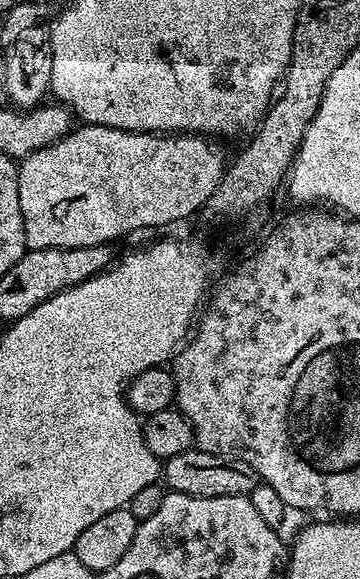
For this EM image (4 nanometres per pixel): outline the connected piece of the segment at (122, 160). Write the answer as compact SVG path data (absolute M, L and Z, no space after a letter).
M82 124L75 127L64 138L55 144L36 150L18 164L18 189L20 190L20 214L24 214L27 249L52 250L53 248L83 248L97 244L110 244L129 232L138 232L141 228L162 228L165 224L178 224L189 218L193 212L201 213L206 207L208 198L216 194L220 178L228 167L228 156L222 153L221 143L201 134L155 134L153 132L129 132L112 126L99 124Z

